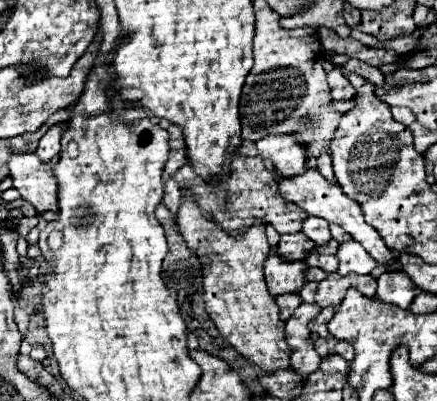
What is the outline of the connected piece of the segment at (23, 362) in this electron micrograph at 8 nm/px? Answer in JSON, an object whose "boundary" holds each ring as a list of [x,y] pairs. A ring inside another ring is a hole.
{"boundary":[[[21,355],[21,357],[19,357],[17,367],[19,367],[19,371],[23,371],[31,381],[37,381],[39,371],[43,369],[43,365],[41,365],[41,363],[37,363],[37,361],[33,361],[31,357],[25,357],[25,355]]]}

